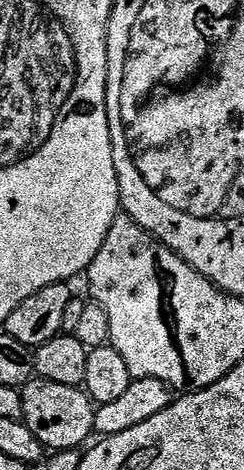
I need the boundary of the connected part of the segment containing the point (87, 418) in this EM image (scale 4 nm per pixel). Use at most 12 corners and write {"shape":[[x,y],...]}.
{"shape":[[34,377],[21,390],[25,426],[53,452],[94,433],[84,389]]}

